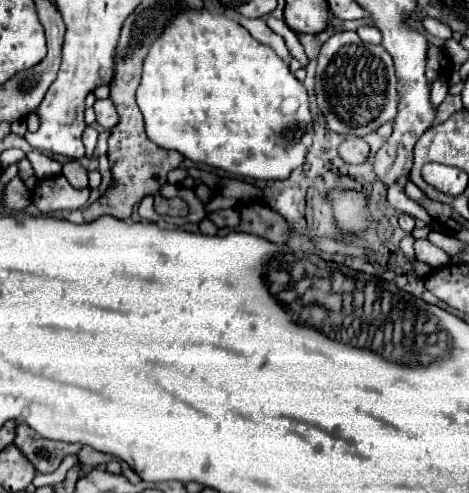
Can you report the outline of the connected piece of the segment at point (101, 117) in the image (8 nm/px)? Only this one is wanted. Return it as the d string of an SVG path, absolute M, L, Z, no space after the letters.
M102 99L94 103L94 111L96 111L96 121L104 127L104 129L112 129L118 121L120 115L116 111L116 105L112 103L112 99Z

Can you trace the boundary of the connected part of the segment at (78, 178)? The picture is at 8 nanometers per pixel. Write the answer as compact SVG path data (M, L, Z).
M68 161L62 165L62 175L72 187L88 187L88 171L78 161Z

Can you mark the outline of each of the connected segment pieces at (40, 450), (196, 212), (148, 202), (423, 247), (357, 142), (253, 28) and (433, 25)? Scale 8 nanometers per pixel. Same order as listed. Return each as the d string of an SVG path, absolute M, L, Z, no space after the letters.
M20 423L16 427L14 445L26 455L38 473L52 473L62 463L64 455L74 455L82 445L70 445L62 441L50 441L36 435L28 425Z
M166 185L164 189L162 189L162 195L164 197L182 197L186 203L188 203L188 207L190 207L190 213L188 213L188 221L192 221L192 223L200 223L204 217L206 217L206 209L204 209L204 203L192 193L192 191L188 191L188 189L182 189L182 187L170 187L170 185Z
M148 195L148 197L144 197L142 201L140 201L140 217L142 217L142 221L160 221L160 215L154 211L154 197L152 195Z
M416 239L414 251L416 251L416 259L430 265L432 269L440 269L446 263L450 263L450 257L440 247L432 245L428 239Z
M346 137L344 143L340 143L340 157L346 163L360 165L368 159L368 153L370 153L370 145L360 137Z
M240 17L238 23L240 23L242 27L246 27L246 29L252 33L252 37L256 37L260 43L268 43L270 47L274 47L274 51L276 51L282 59L290 59L290 53L288 53L288 49L286 49L286 45L284 45L284 39L282 39L280 35L276 35L276 33L264 23L264 19L244 19L244 17Z
M426 19L426 21L424 21L424 29L426 29L428 33L440 37L440 39L450 39L450 37L452 37L452 29L450 29L448 25L436 21L436 19Z

